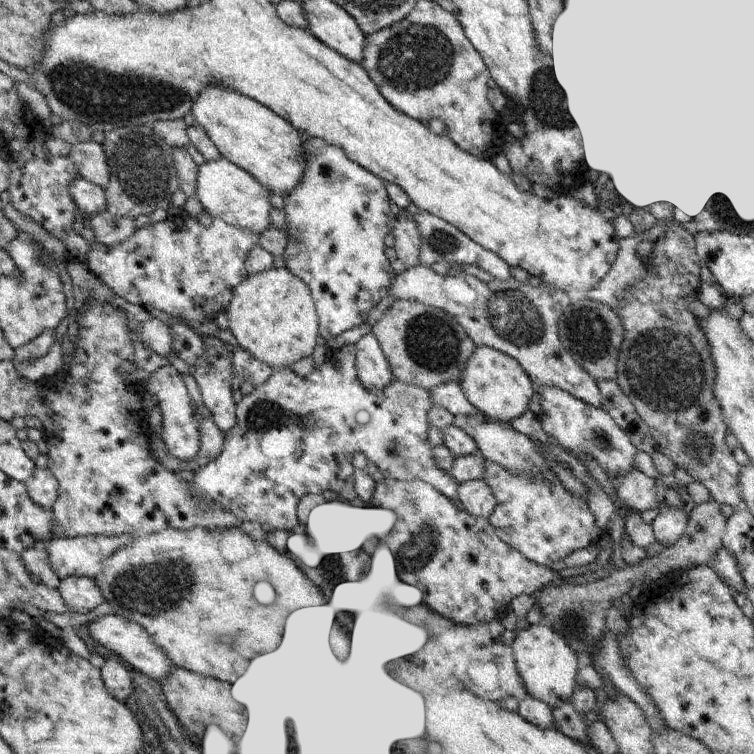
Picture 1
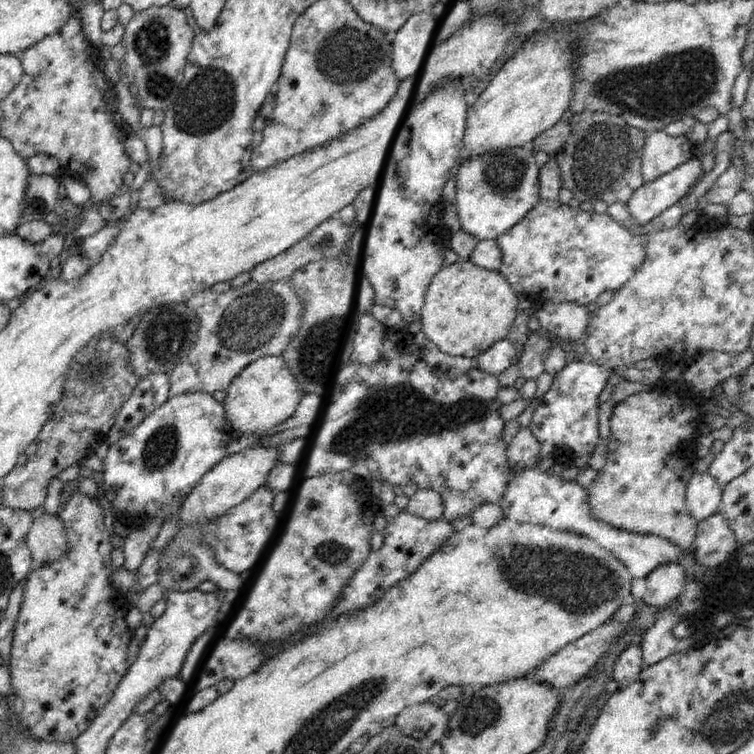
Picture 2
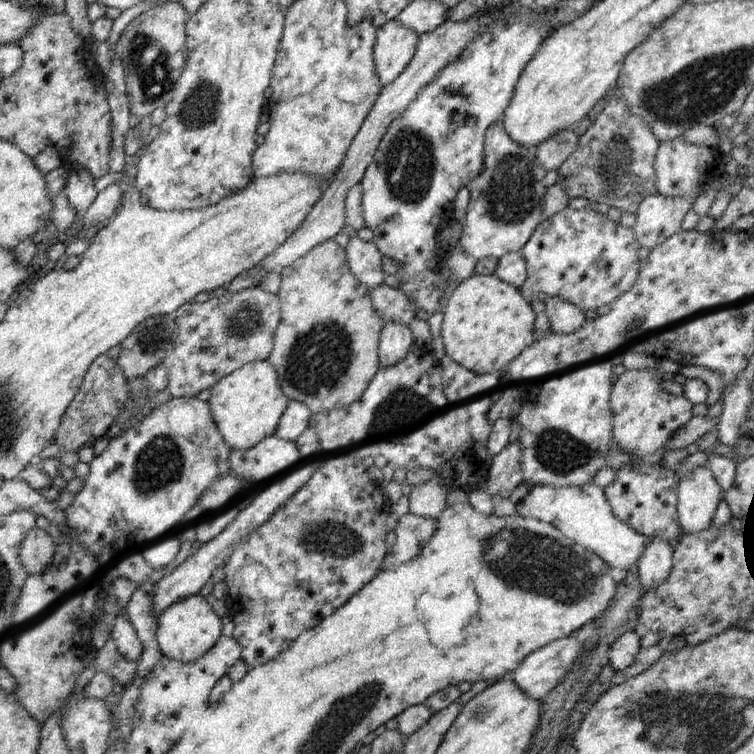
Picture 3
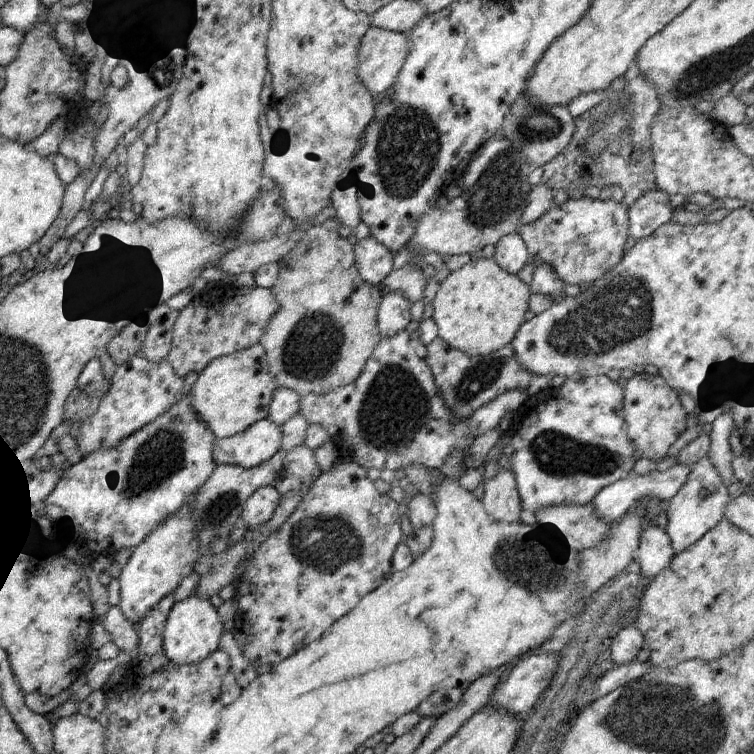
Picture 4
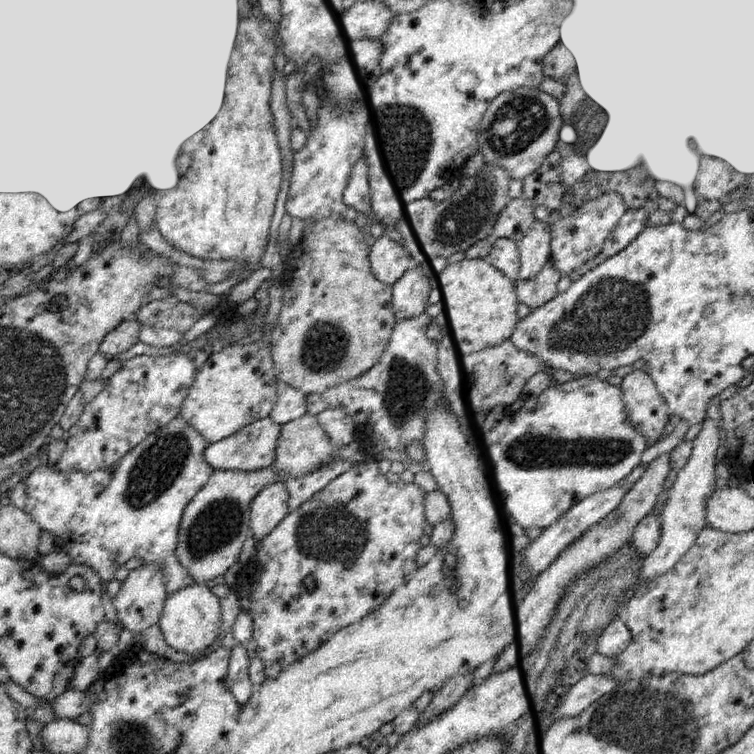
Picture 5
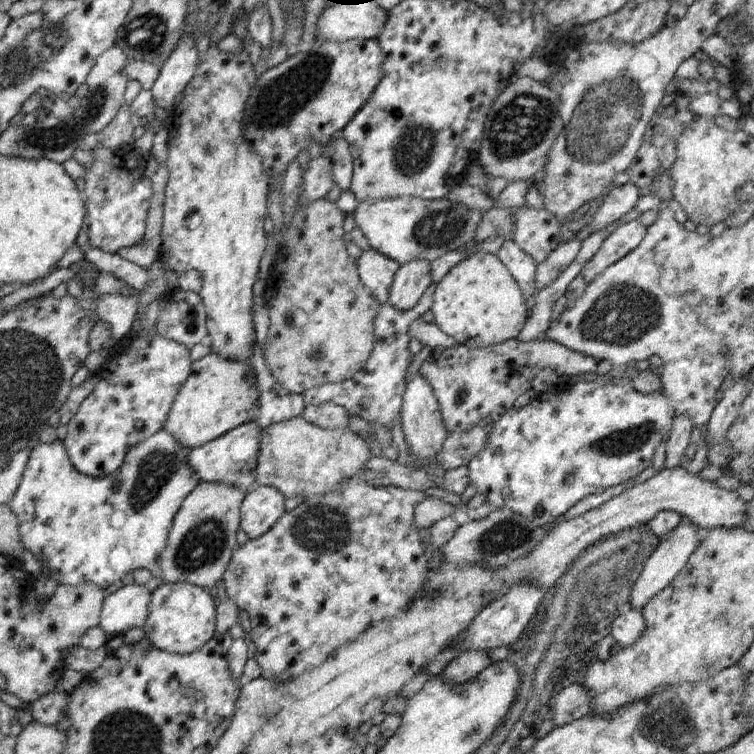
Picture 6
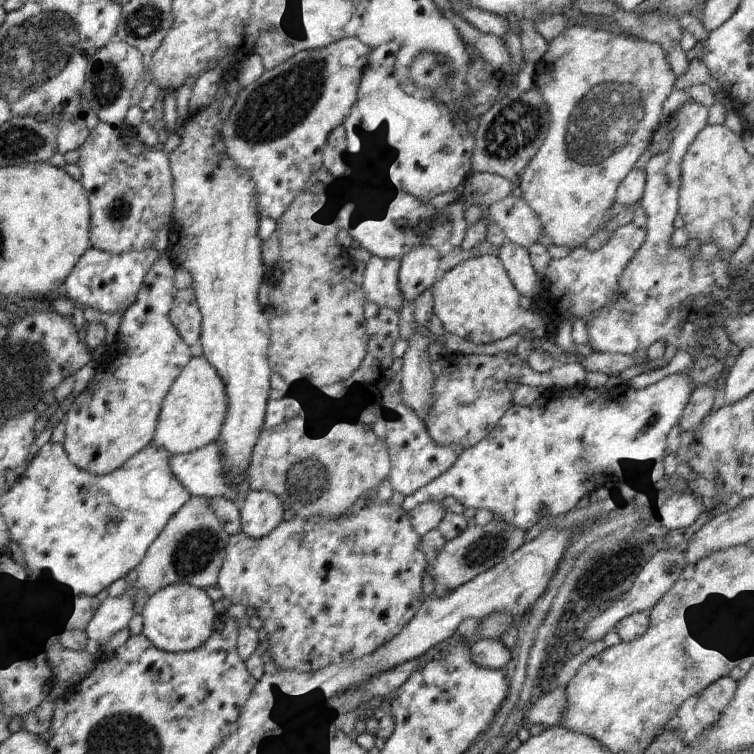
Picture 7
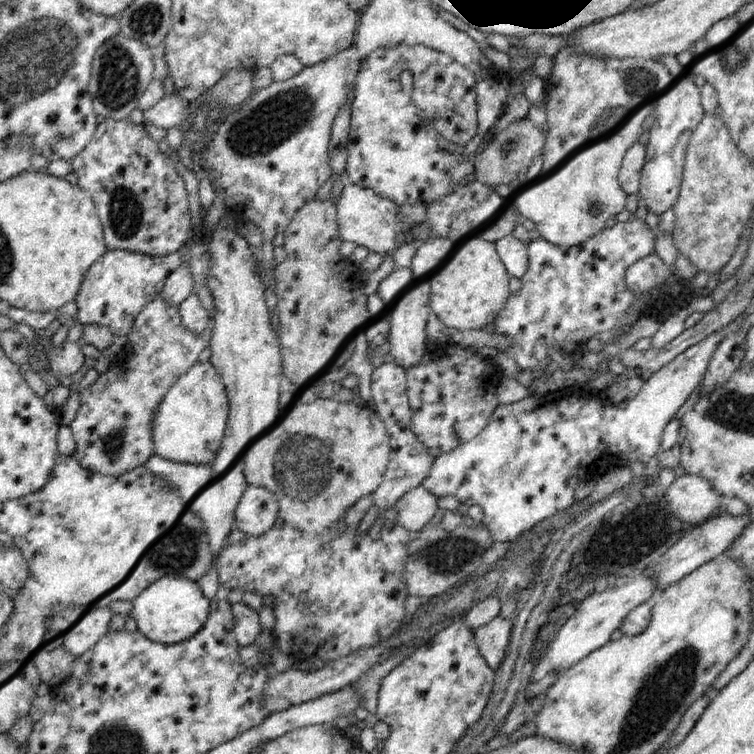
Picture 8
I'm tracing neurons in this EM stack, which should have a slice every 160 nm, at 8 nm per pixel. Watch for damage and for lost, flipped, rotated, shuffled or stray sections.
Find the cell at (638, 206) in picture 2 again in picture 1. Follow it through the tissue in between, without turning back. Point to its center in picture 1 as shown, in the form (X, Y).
(89, 199)

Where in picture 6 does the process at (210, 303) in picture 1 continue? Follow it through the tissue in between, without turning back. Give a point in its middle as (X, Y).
(620, 203)

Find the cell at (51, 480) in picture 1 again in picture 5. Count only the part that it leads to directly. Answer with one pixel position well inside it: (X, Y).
(684, 518)

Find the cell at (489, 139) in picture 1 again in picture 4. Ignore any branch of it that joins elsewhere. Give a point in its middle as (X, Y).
(312, 49)

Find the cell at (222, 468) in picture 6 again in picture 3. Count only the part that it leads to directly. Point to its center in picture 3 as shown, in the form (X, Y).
(272, 457)

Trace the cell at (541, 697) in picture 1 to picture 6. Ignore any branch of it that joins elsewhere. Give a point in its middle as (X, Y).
(182, 619)

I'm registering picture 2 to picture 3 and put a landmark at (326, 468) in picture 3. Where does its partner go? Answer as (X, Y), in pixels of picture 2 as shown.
(315, 476)

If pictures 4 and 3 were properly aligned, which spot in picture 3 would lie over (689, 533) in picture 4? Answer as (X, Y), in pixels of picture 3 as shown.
(686, 528)

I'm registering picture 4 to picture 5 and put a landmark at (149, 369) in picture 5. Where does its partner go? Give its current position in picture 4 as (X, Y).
(145, 370)

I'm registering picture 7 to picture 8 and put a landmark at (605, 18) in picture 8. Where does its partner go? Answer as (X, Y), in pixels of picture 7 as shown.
(597, 9)

